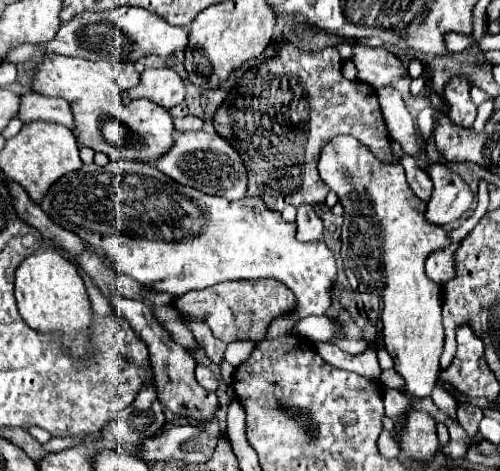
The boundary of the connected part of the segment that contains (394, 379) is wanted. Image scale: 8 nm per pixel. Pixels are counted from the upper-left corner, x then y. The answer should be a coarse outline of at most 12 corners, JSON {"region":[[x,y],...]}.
{"region":[[394,368],[382,371],[381,384],[407,394],[404,381]]}

